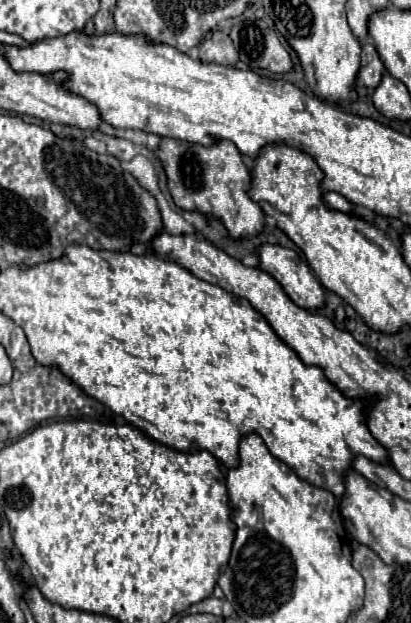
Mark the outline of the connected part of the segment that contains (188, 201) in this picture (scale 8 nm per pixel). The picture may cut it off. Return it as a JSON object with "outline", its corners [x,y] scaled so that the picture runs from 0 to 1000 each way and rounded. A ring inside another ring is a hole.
{"outline":[[[392,222],[382,250],[401,270],[426,331],[538,350],[562,382],[606,382],[640,369],[640,337],[601,315],[611,283],[567,228],[523,225],[513,234],[484,234],[426,222]]]}

